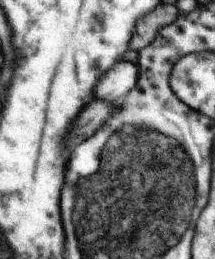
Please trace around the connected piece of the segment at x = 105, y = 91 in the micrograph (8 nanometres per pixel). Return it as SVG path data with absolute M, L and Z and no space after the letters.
M117 62L117 66L113 66L113 70L109 70L109 74L105 74L105 78L101 78L101 82L97 82L97 90L95 90L95 98L105 100L105 102L117 102L123 100L135 86L137 86L137 70L133 64L129 62Z

